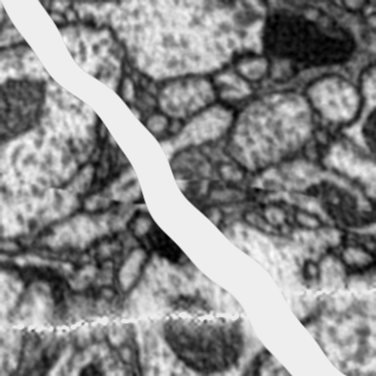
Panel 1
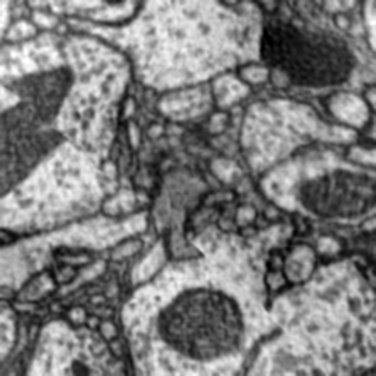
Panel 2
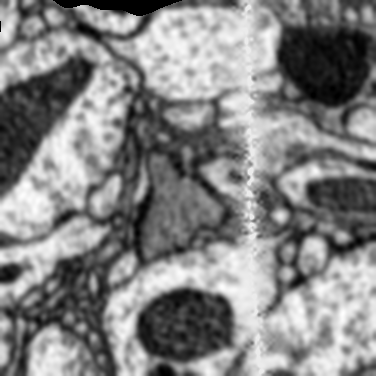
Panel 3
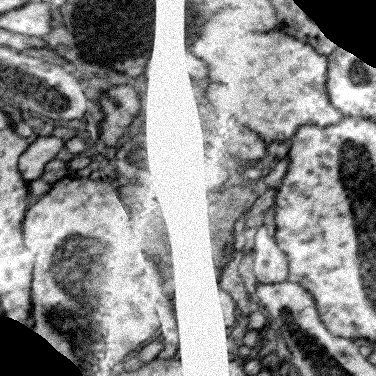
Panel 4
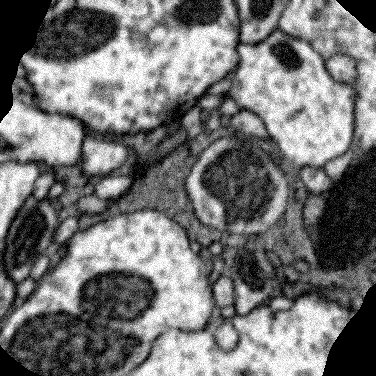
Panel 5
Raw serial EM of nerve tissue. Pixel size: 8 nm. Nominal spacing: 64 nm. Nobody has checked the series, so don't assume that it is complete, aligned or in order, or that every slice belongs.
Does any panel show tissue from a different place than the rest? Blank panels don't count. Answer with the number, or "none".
none

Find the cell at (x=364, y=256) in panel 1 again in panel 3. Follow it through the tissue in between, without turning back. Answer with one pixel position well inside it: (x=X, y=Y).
(x=344, y=239)

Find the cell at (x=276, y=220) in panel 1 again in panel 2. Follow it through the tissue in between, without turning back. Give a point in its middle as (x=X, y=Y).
(x=245, y=216)

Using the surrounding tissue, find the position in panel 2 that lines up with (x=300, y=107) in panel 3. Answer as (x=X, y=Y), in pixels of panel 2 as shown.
(x=294, y=100)

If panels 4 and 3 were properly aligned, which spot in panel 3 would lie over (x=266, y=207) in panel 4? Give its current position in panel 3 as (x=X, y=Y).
(x=128, y=154)

